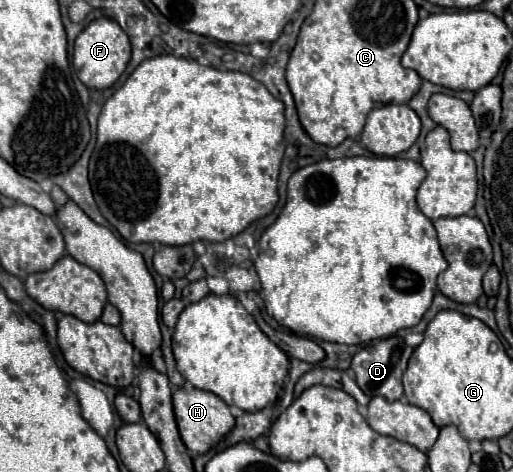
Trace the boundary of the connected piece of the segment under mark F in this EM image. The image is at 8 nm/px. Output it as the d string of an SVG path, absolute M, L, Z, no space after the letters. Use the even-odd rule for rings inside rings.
M107 17L91 21L75 39L73 47L73 67L77 71L77 77L89 87L89 89L107 89L111 87L121 73L125 71L127 63L131 59L131 43L125 31Z

